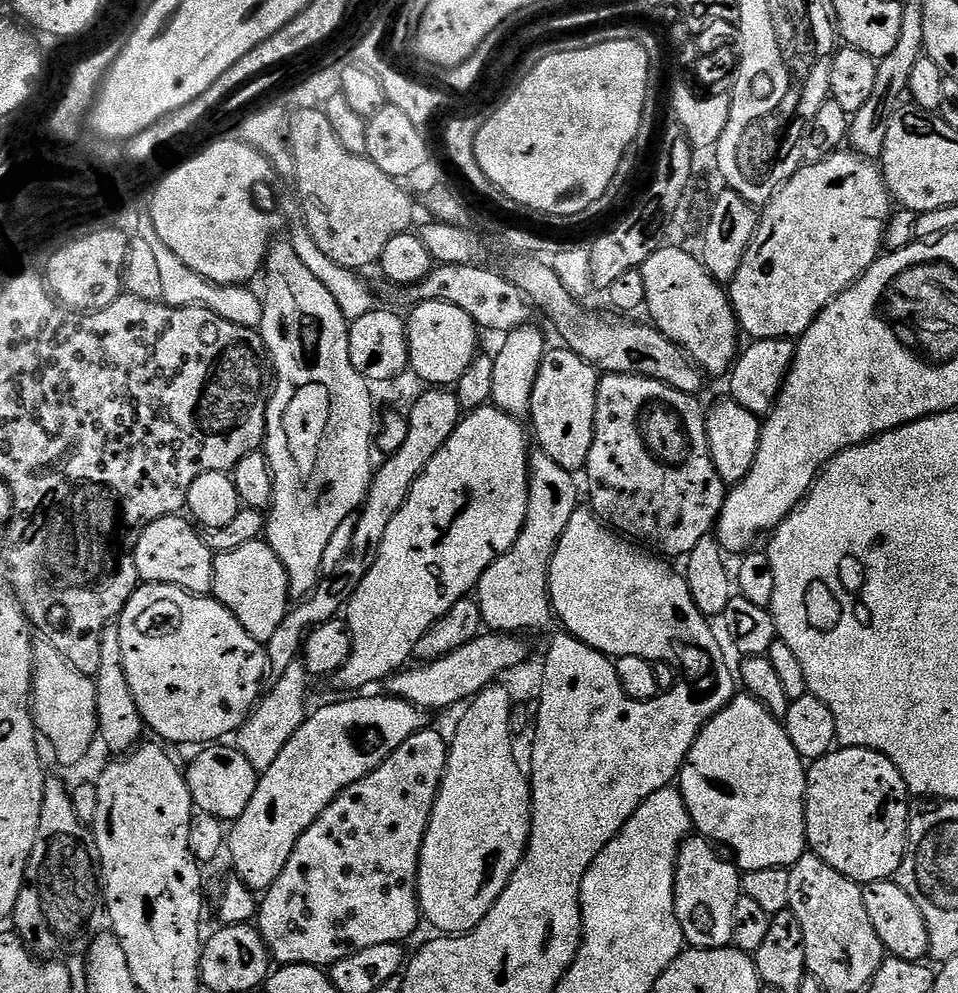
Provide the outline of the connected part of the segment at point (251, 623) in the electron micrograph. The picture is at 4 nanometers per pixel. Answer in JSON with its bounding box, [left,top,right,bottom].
[212,539,290,642]

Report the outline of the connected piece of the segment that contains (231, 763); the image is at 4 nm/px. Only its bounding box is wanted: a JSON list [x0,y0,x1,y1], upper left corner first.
[186,742,258,822]

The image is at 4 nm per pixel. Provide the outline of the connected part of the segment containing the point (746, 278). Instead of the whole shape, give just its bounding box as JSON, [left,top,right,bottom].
[730,150,894,340]

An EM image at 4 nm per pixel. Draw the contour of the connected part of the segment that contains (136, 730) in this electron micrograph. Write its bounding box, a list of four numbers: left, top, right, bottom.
[94,626,146,754]

